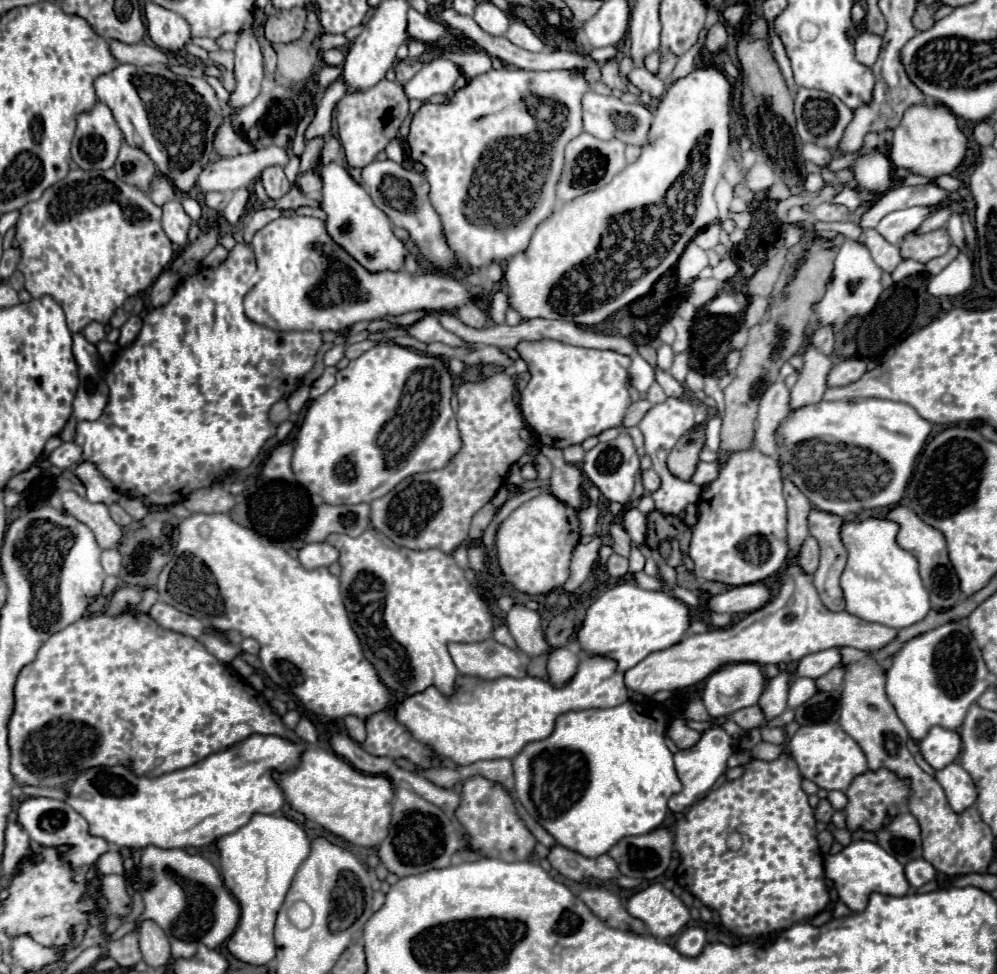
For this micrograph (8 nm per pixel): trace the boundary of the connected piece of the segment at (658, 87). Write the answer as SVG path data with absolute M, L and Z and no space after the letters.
M644 66L632 68L632 72L628 74L628 78L630 78L630 82L632 82L638 90L648 92L652 98L660 98L660 96L666 92L666 84L664 84L660 78L656 78L652 72L648 72Z

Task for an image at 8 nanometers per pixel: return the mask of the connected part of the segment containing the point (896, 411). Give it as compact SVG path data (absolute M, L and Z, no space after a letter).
M878 398L860 402L822 400L818 404L794 410L778 428L778 456L782 462L782 472L806 494L812 506L830 514L846 516L850 512L858 514L860 510L898 504L912 476L914 462L924 448L930 432L932 424L918 416L912 406L902 402Z

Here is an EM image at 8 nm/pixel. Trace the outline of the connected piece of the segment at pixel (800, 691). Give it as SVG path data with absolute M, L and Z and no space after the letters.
M796 678L790 684L790 696L788 696L788 708L798 708L808 698L816 694L816 684L812 678Z

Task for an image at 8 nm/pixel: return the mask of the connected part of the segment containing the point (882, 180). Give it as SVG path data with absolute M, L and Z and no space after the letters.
M880 150L858 158L852 164L852 170L854 170L854 176L856 176L858 186L860 186L858 192L852 188L844 188L832 200L836 204L848 206L850 210L856 210L860 204L872 202L876 196L880 196L882 192L886 192L894 184L892 164Z

